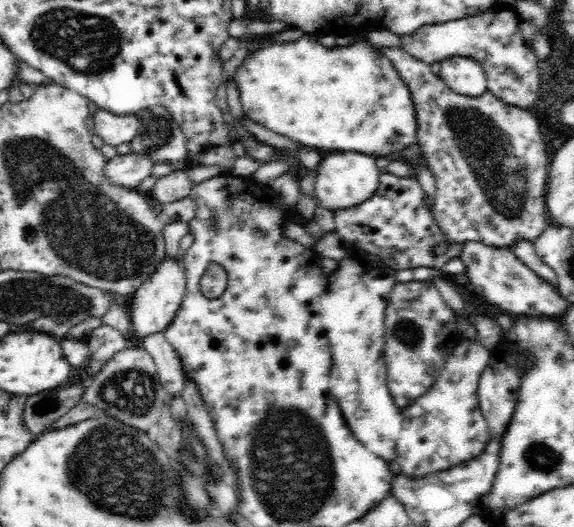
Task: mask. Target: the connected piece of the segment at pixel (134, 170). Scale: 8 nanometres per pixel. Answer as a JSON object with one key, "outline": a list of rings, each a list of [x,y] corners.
{"outline":[[[131,151],[109,159],[105,166],[105,175],[117,185],[135,189],[145,178],[151,176],[155,164],[157,161],[149,155]]]}

